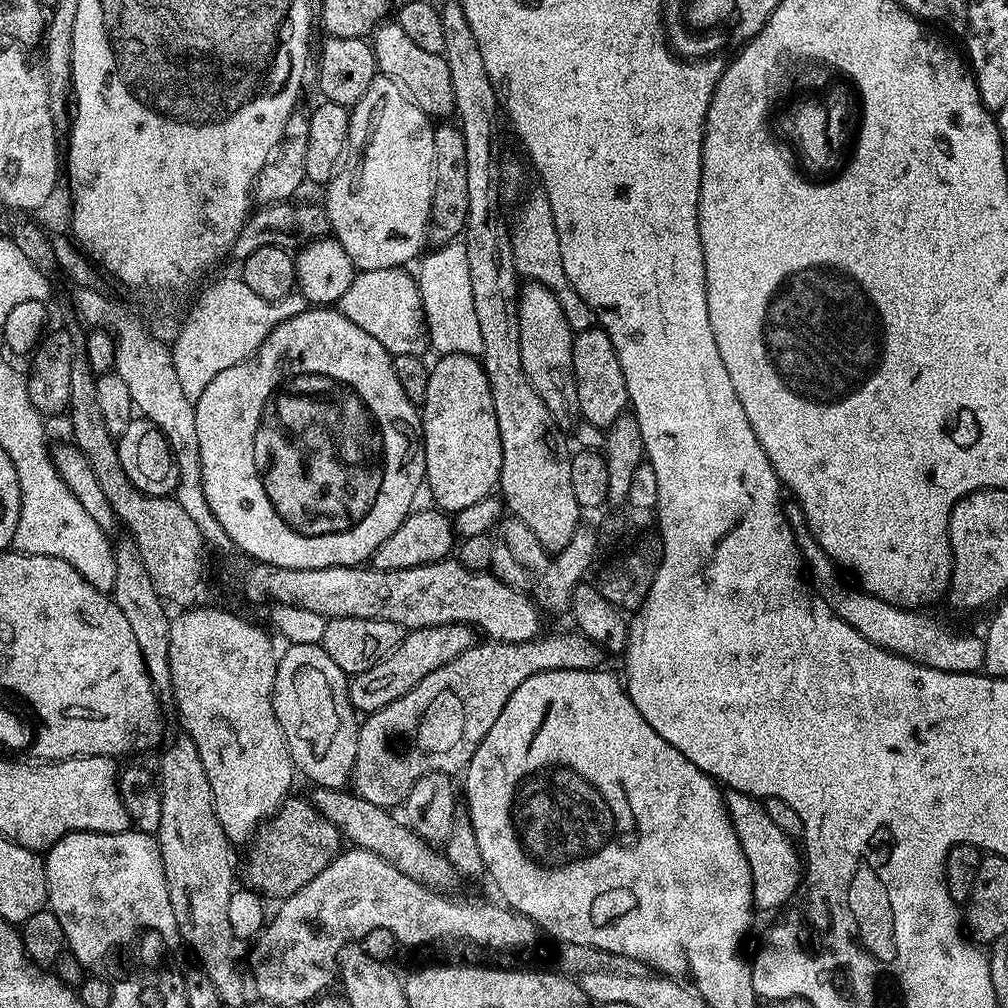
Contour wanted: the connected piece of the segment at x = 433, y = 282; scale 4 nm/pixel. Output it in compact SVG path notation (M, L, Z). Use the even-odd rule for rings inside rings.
M453 242L433 247L431 251L428 257L425 255L419 261L420 272L415 273L416 283L420 285L431 351L436 351L440 356L466 354L479 357L482 333L474 311L474 293L470 291L470 266L466 259L466 246L462 242Z

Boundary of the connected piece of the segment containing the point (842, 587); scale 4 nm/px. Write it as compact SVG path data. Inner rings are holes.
M794 498L783 501L786 522L794 534L794 538L800 547L800 555L804 557L807 571L810 573L810 583L816 590L816 595L846 622L846 626L854 626L866 642L870 642L879 648L885 648L888 652L895 652L898 656L905 656L915 664L924 664L928 668L937 668L943 672L957 672L966 674L967 672L979 673L984 668L986 658L986 646L984 636L962 636L958 632L947 632L944 628L939 628L930 617L924 616L923 611L899 608L874 594L865 592L863 588L855 583L847 584L840 575L841 569L818 546L810 526L806 522L806 514L802 506Z

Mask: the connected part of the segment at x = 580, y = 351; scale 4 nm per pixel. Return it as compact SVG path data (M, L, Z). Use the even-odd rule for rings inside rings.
M593 326L577 331L572 338L574 354L574 382L578 390L579 415L586 423L607 430L619 416L625 415L629 407L626 378L614 350L614 342L605 334L603 328Z

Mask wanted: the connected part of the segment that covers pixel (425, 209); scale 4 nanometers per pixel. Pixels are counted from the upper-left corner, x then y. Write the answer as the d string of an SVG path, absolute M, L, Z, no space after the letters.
M376 75L370 82L366 94L358 98L358 102L353 104L348 113L348 146L342 157L342 163L332 173L332 179L328 181L323 189L324 200L322 207L324 213L328 215L328 226L331 235L340 243L342 250L350 254L350 262L357 270L386 270L387 268L404 268L412 259L415 261L421 255L420 247L425 247L428 234L428 219L432 209L432 167L434 166L434 124L429 116L418 106L411 104L404 97L404 92L390 82L390 78Z

